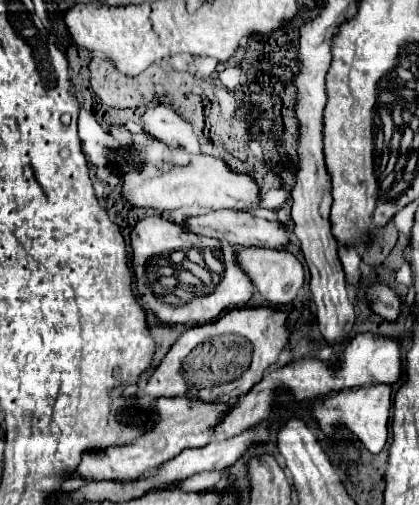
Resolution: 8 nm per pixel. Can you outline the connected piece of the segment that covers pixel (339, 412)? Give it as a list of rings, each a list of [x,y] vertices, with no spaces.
[[[391,385],[359,387],[349,391],[339,391],[311,405],[311,415],[325,433],[327,439],[335,439],[335,429],[347,429],[353,439],[359,439],[369,453],[379,453],[387,443],[387,409],[391,399]]]

